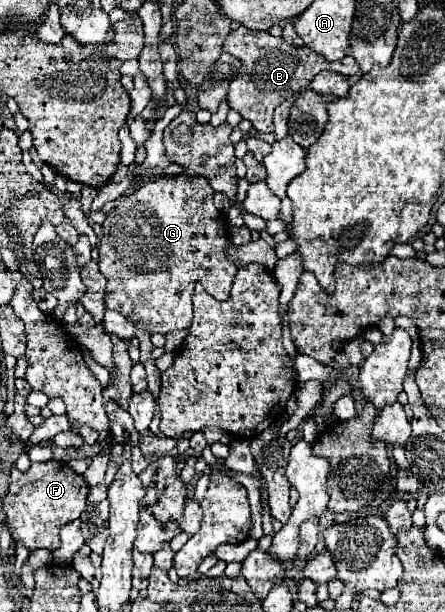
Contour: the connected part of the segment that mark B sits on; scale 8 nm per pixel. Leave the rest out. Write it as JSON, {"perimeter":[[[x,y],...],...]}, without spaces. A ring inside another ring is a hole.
{"perimeter":[[[244,26],[232,30],[228,38],[224,40],[224,50],[232,56],[242,60],[244,74],[238,74],[228,90],[228,104],[232,110],[240,112],[242,118],[250,120],[252,126],[258,132],[272,132],[272,112],[278,104],[282,104],[286,98],[294,96],[296,92],[302,92],[308,88],[308,82],[322,70],[340,72],[344,76],[356,74],[358,62],[352,56],[344,56],[338,62],[328,62],[324,56],[312,52],[310,48],[294,48],[292,44],[284,42],[282,38],[274,38],[270,32],[254,32]]]}

